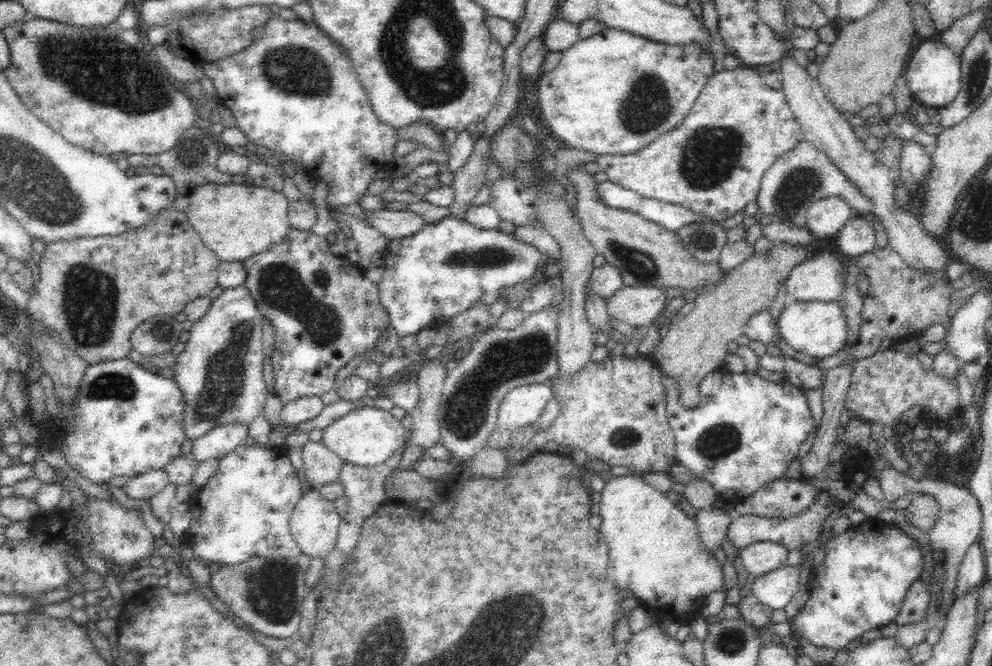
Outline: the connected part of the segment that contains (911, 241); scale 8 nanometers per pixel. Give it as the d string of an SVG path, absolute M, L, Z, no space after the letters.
M784 54L780 58L780 63L780 72L783 77L782 90L801 126L805 139L826 154L830 162L834 163L842 171L842 175L860 191L860 195L864 195L872 203L868 217L872 223L875 218L882 225L888 235L888 245L912 268L919 268L925 272L943 270L946 266L944 248L923 230L908 204L903 206L896 204L894 189L897 180L895 175L886 165L877 161L874 153L864 147L864 143L856 137L854 128L850 126L848 119L826 99L817 78L809 75L807 67L800 66L791 54Z

